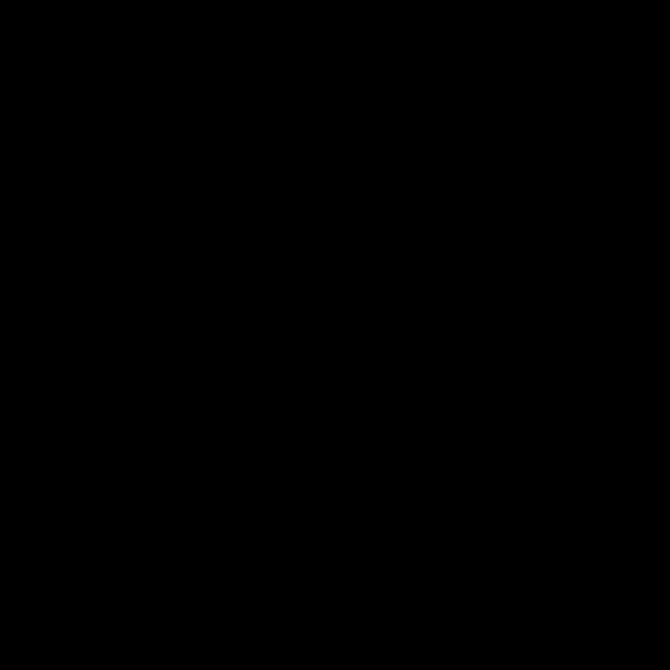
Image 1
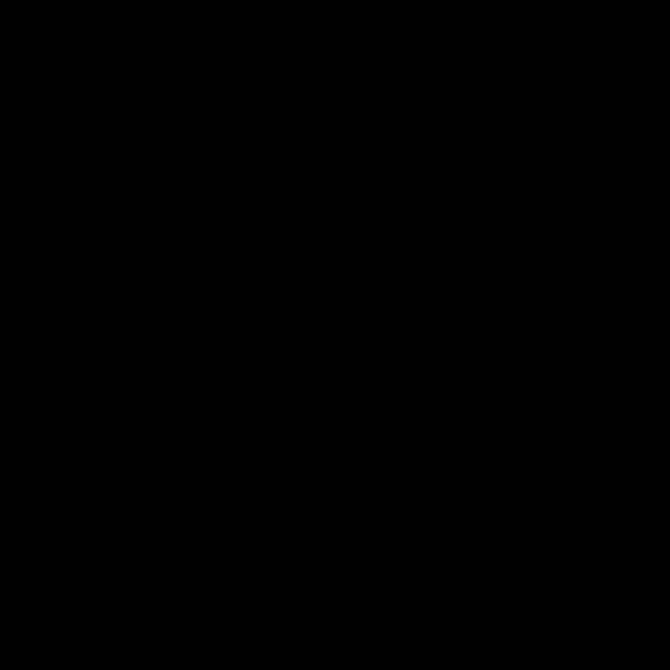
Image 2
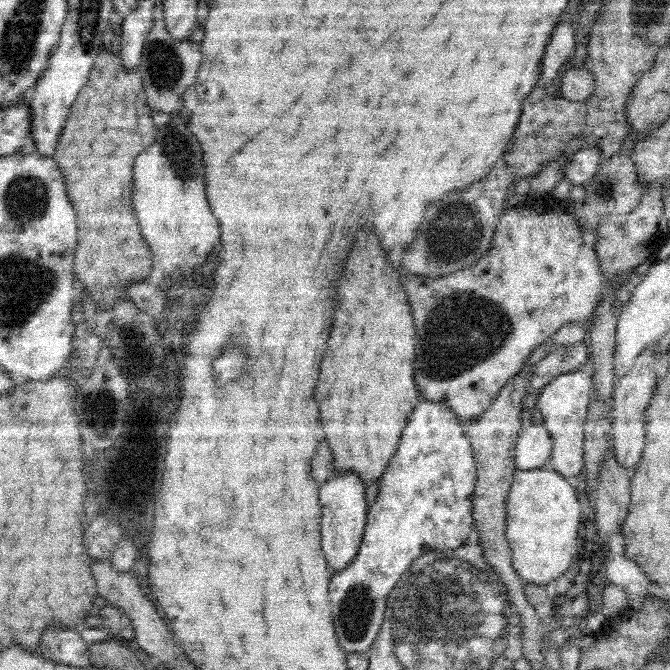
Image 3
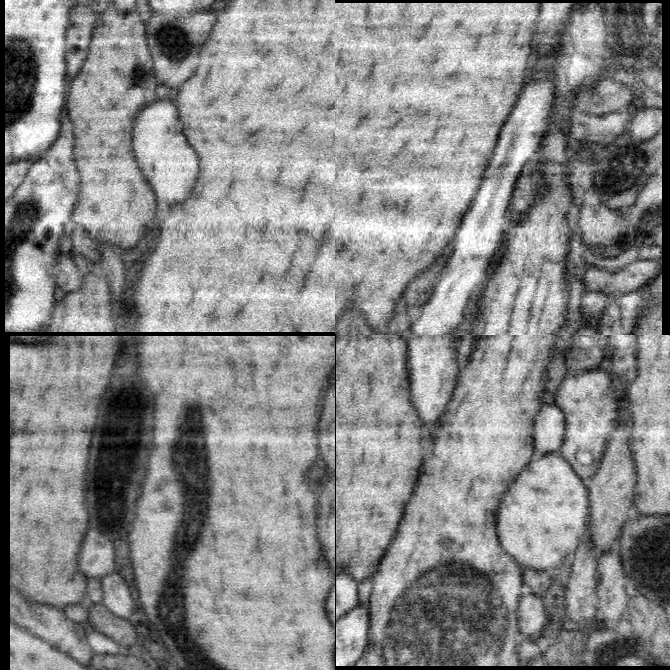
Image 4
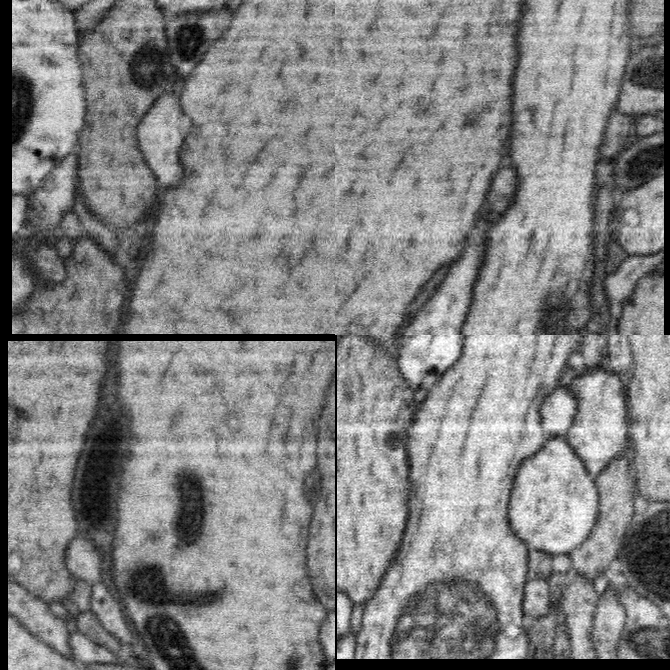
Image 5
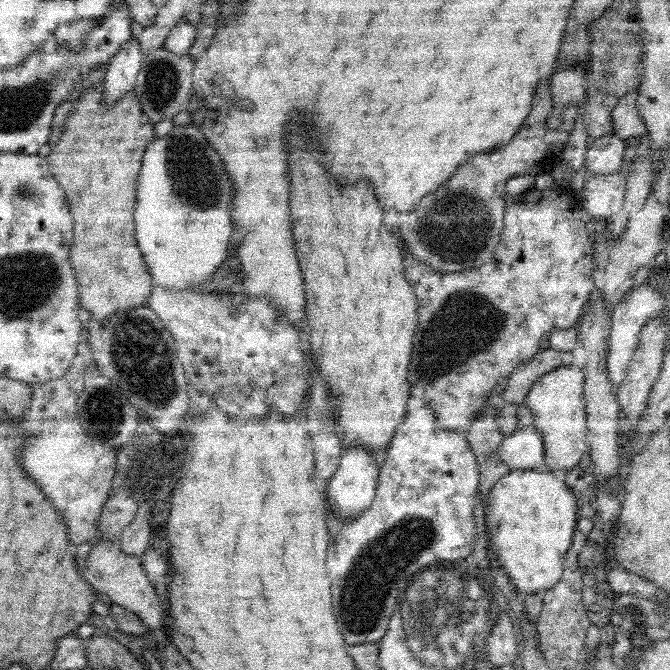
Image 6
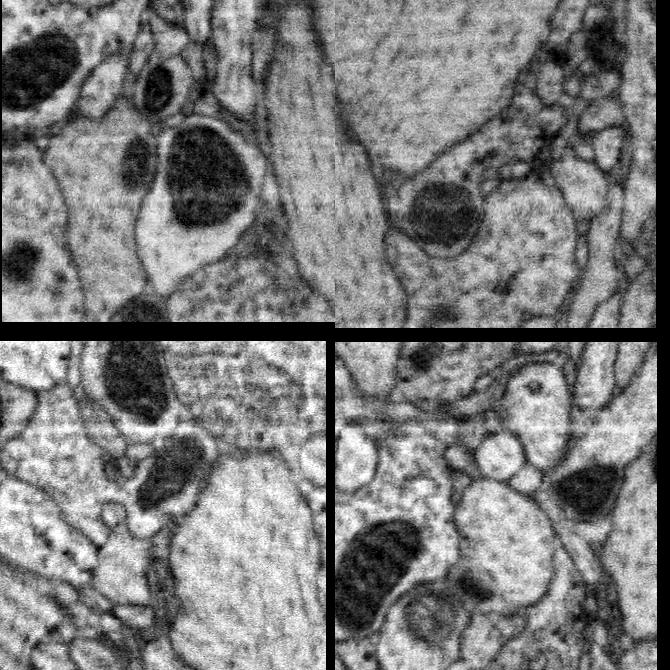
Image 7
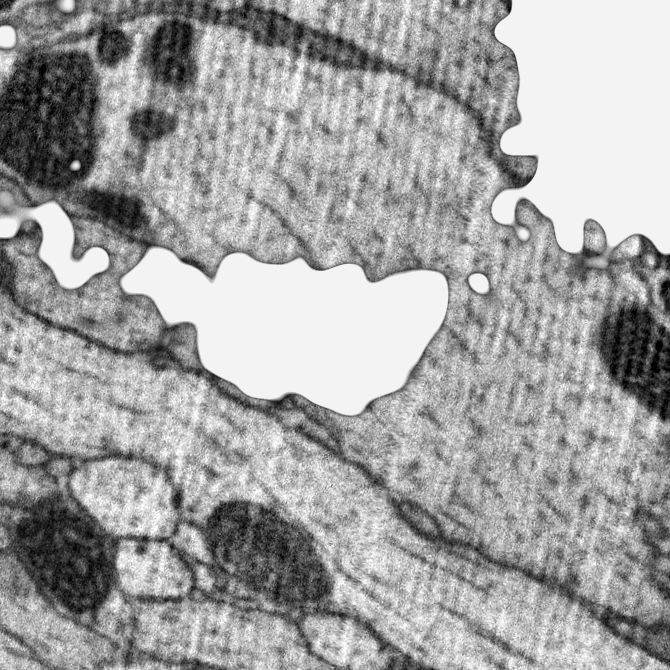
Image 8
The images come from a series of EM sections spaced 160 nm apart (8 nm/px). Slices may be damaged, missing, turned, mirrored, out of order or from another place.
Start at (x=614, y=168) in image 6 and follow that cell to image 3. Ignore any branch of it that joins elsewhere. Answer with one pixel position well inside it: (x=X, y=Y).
(x=585, y=165)

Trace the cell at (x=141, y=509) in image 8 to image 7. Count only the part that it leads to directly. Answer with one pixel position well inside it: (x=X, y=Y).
(x=507, y=562)

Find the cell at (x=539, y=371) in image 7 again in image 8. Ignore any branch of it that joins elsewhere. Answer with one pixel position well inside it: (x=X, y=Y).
(x=146, y=569)

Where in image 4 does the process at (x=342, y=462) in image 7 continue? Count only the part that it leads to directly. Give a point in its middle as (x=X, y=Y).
(x=340, y=595)

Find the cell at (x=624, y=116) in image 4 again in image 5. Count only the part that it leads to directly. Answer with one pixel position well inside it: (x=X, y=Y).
(x=620, y=124)

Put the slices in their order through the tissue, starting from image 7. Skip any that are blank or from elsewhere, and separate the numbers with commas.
7, 6, 3, 4, 5, 8

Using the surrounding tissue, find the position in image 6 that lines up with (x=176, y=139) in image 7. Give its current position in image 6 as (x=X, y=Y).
(x=175, y=153)

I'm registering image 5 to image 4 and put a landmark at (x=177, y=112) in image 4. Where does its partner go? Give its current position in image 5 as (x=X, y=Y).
(x=184, y=115)

